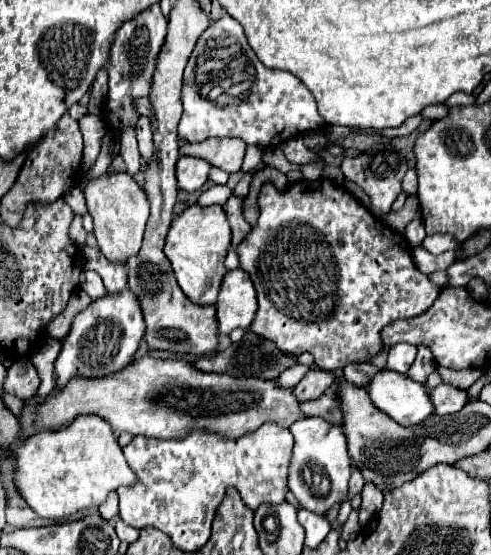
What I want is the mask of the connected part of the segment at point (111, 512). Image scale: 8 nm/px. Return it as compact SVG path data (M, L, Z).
M109 493L109 497L99 505L99 513L103 519L113 519L117 515L117 493Z

